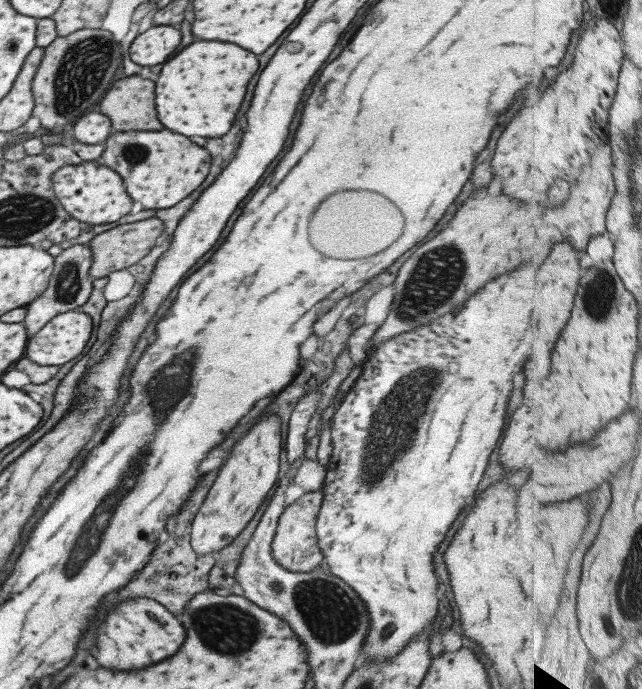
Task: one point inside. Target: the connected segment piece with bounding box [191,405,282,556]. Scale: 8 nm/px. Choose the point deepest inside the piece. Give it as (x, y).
(250, 471)

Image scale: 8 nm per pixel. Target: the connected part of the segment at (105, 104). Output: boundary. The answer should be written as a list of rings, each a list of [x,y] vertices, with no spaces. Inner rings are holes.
[[[138,74],[126,76],[110,84],[112,88],[100,102],[100,112],[112,120],[114,130],[162,128],[156,118],[154,82]]]

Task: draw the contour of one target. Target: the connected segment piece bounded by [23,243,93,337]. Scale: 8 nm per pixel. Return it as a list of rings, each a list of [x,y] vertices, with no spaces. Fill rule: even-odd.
[[[74,243],[69,248],[62,249],[61,254],[54,257],[54,270],[50,275],[48,286],[38,298],[30,301],[30,304],[26,306],[27,315],[23,324],[26,325],[26,334],[29,337],[39,332],[54,316],[74,311],[86,304],[93,289],[93,281],[89,276],[92,261],[93,254],[89,244]]]

